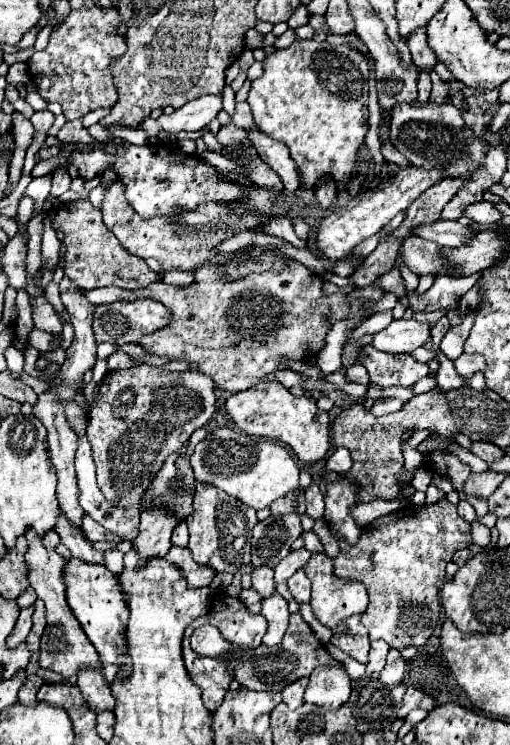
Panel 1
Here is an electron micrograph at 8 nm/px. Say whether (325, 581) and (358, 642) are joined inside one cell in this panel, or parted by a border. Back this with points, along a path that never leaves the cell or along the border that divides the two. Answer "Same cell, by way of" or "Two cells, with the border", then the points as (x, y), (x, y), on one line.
Two cells, with the border (331, 630), (336, 625), (339, 625), (342, 621), (348, 619), (348, 617), (352, 617), (352, 615), (361, 614)

